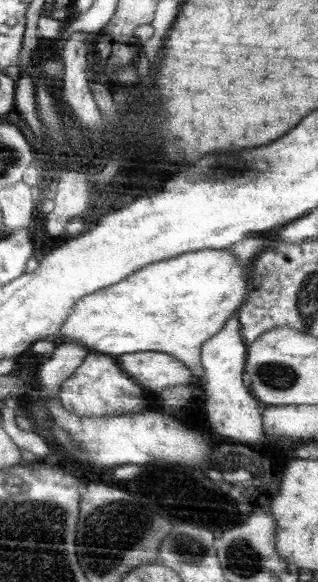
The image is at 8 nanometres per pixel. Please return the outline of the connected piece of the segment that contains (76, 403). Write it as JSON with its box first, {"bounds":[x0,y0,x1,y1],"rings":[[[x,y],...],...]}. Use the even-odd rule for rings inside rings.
{"bounds":[56,353,143,417],"rings":[[[89,353],[82,363],[61,385],[56,397],[62,406],[77,417],[105,417],[106,415],[121,415],[137,413],[143,407],[143,389],[133,381],[132,376],[121,371],[117,361],[109,355]]]}

